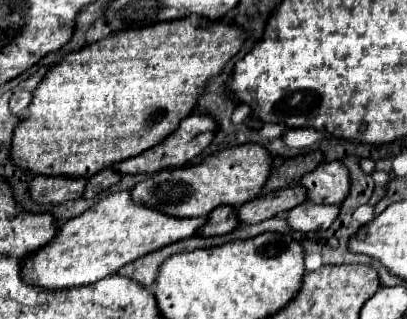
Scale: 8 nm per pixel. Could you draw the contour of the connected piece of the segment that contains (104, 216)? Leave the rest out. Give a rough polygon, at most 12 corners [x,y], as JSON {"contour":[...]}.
{"contour":[[113,192],[27,254],[23,280],[87,286],[191,238],[171,218]]}

